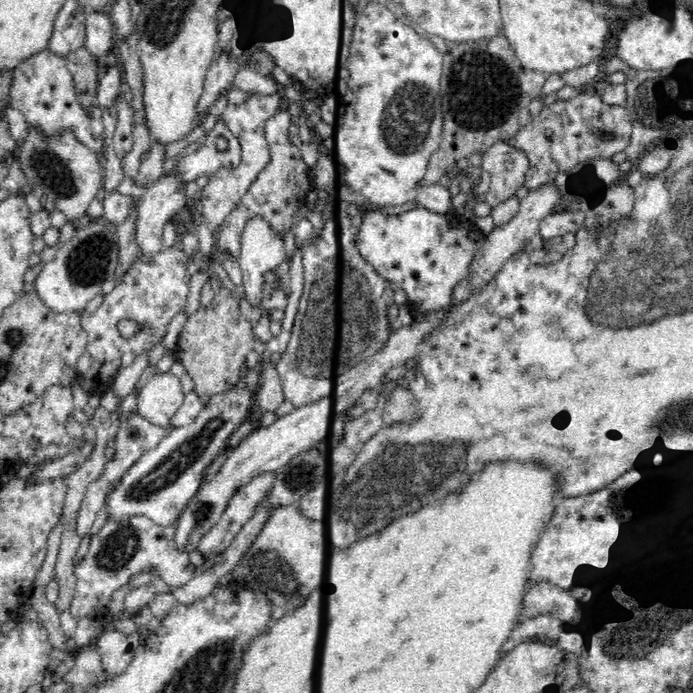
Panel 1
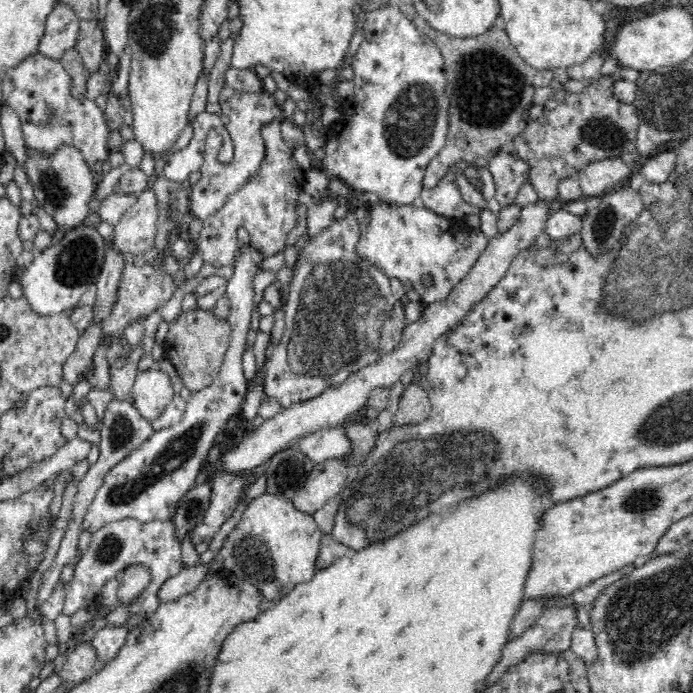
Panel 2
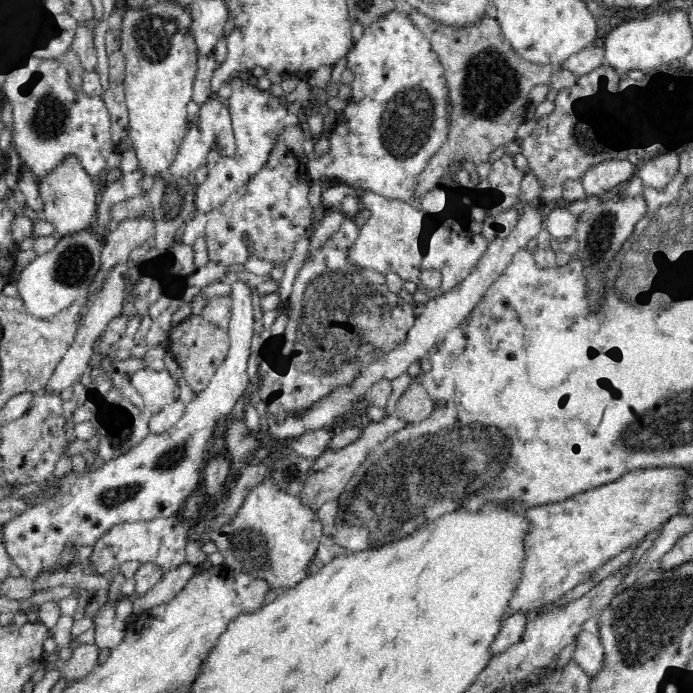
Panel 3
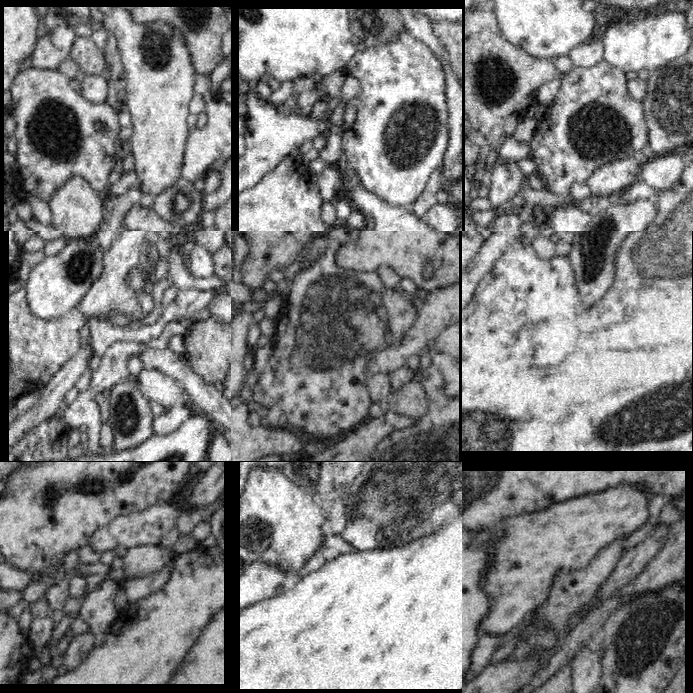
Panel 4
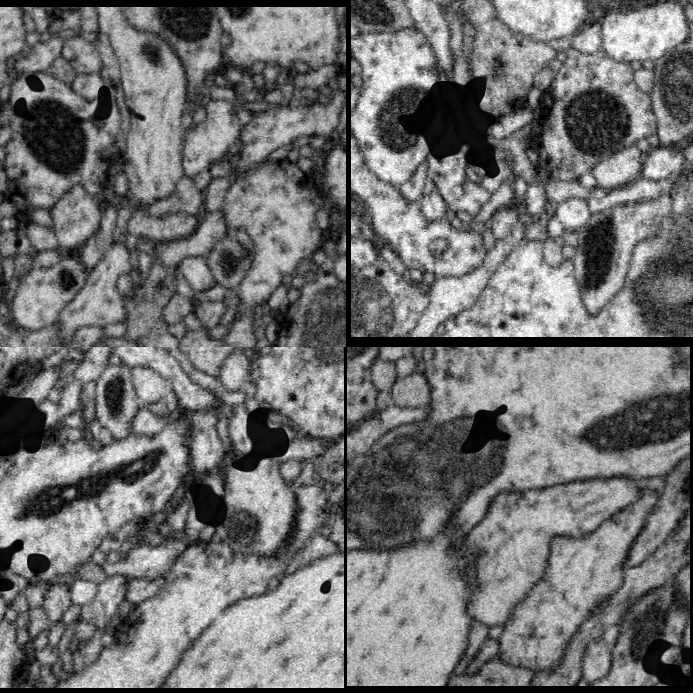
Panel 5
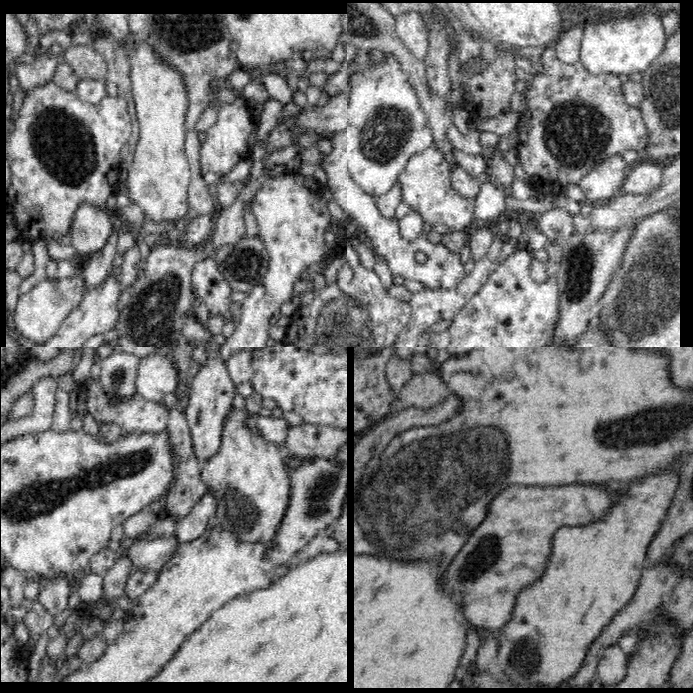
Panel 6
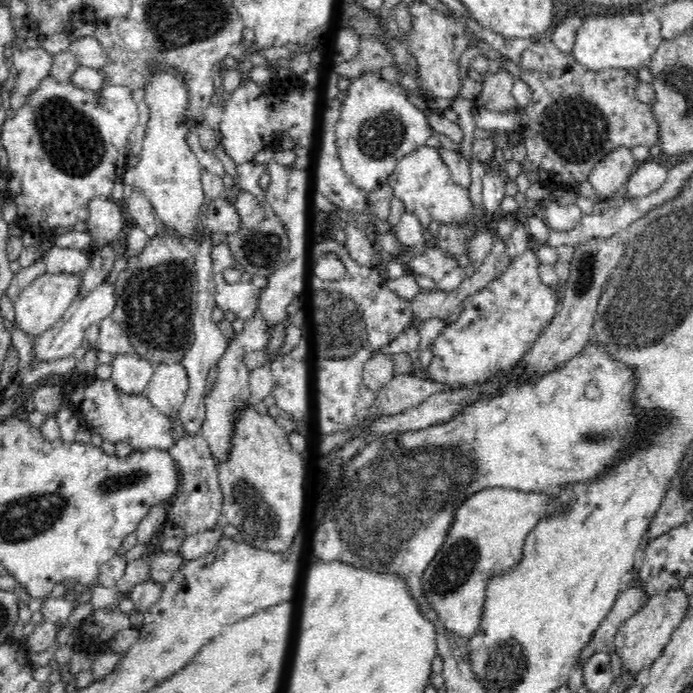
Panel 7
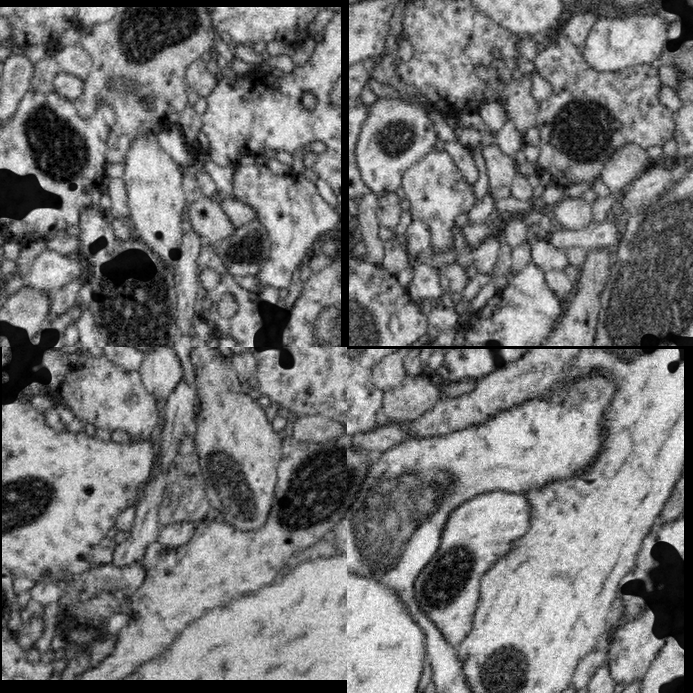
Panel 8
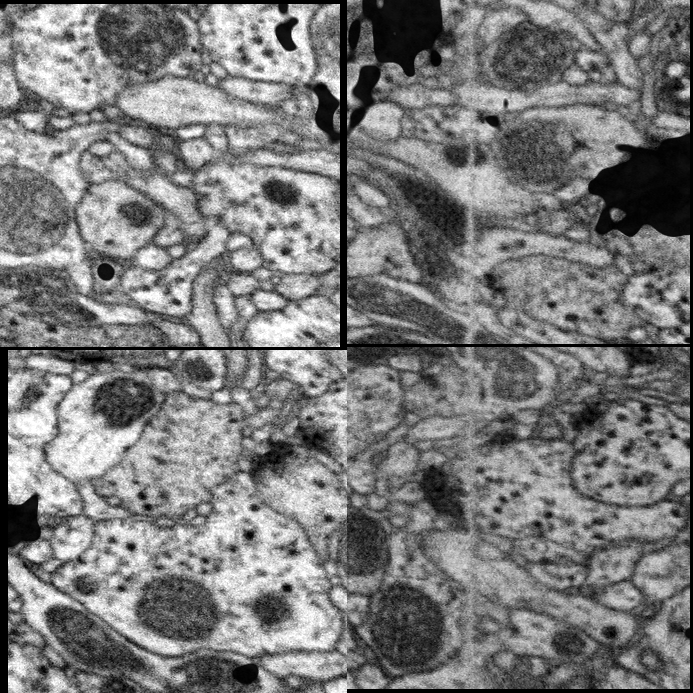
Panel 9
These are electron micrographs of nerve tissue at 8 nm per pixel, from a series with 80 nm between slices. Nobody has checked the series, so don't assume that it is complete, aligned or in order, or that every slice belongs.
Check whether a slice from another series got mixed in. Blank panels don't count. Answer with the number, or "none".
9

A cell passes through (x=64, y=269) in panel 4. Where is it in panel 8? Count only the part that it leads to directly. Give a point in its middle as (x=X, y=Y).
(x=23, y=316)

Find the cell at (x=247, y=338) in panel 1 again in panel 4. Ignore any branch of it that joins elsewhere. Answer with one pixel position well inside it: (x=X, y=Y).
(x=212, y=348)

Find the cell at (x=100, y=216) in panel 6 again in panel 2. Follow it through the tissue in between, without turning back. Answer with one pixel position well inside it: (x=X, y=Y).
(x=63, y=184)

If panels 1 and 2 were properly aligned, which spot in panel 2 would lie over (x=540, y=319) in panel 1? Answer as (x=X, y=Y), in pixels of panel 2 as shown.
(x=548, y=319)

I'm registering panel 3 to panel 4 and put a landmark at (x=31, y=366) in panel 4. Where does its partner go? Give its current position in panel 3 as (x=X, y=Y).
(x=22, y=367)

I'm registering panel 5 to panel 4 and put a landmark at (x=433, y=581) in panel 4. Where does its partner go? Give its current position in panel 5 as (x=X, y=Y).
(x=422, y=577)

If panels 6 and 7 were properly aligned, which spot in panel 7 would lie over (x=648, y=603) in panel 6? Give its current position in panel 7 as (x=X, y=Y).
(x=631, y=608)

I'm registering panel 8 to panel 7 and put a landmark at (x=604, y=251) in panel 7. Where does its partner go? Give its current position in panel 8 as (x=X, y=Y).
(x=611, y=251)

